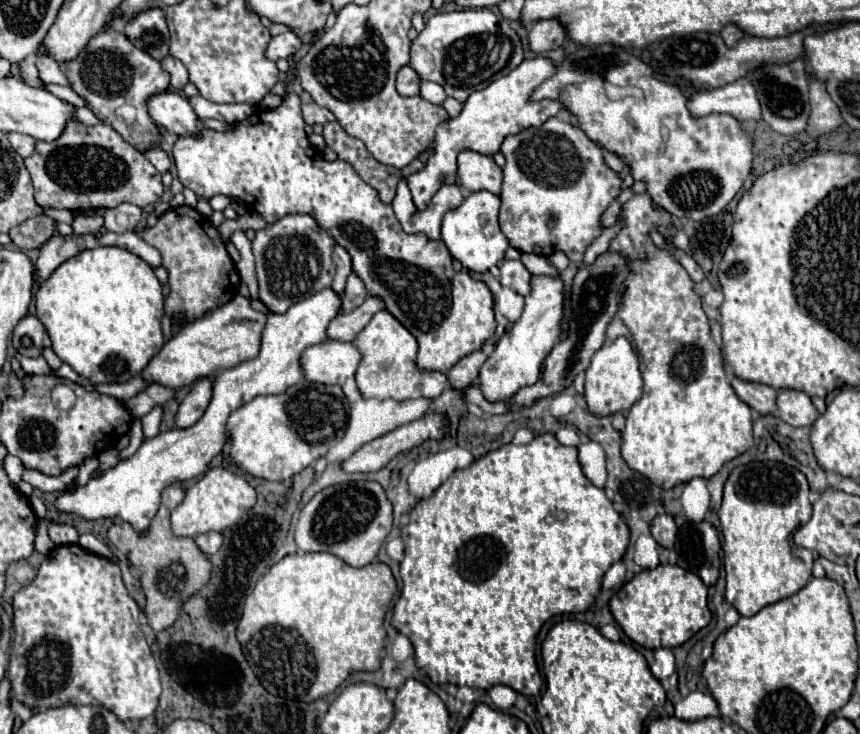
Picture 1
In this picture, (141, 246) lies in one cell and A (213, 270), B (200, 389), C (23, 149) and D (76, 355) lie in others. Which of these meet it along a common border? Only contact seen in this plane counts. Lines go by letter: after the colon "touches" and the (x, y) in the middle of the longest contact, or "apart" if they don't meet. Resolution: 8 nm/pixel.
A: touches (151, 246)
B: apart
C: apart
D: touches (129, 252)

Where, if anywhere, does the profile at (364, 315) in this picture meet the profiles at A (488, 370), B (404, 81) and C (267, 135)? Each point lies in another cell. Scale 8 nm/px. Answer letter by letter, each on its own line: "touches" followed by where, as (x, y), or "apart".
A: apart
B: apart
C: touches (377, 299)

